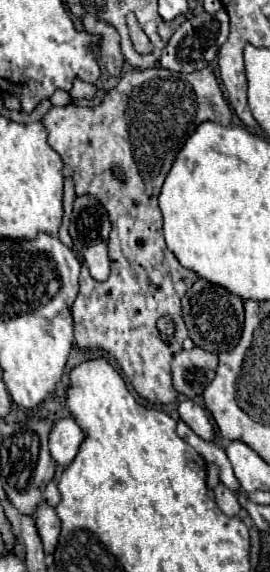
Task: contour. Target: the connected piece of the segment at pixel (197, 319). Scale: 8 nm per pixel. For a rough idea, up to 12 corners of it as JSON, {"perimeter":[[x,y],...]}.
{"perimeter":[[206,279],[182,297],[190,339],[206,351],[234,349],[242,299]]}

